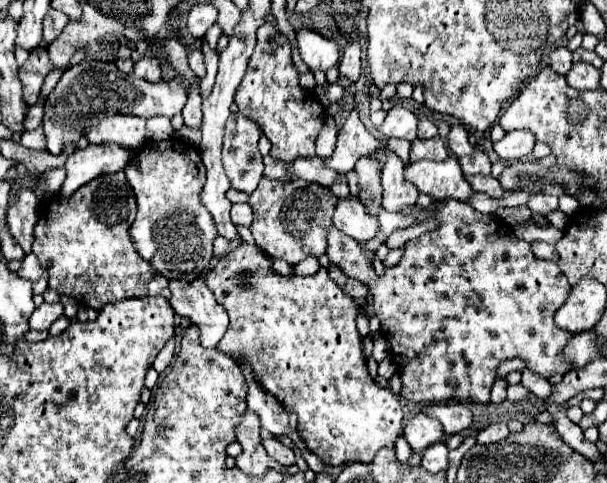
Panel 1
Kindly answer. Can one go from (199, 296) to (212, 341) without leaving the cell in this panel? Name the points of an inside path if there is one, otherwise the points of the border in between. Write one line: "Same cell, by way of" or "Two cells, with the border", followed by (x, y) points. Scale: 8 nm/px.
Same cell, by way of (206, 320), (219, 325)

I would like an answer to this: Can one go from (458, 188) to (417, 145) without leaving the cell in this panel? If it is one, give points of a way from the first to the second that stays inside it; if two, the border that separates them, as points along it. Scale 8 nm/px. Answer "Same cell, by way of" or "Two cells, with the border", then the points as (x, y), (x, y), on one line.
Two cells, with the border (410, 163), (419, 162), (420, 160), (442, 161), (446, 160), (446, 158), (450, 154)

